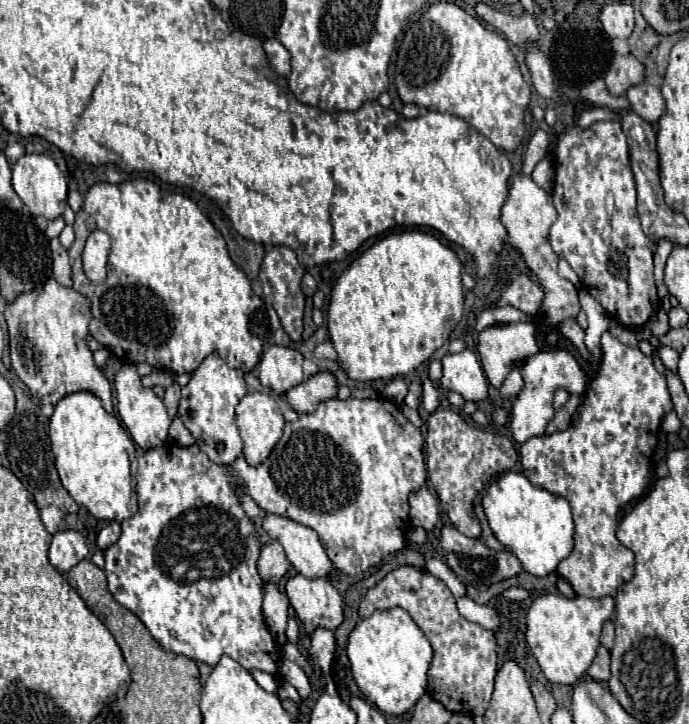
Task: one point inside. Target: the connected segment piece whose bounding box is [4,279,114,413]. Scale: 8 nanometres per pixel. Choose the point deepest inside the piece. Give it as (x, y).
(46, 328)

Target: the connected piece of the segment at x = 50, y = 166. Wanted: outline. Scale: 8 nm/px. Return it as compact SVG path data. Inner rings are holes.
M24 155L12 167L12 187L22 203L34 217L44 217L48 221L60 217L67 205L68 177L60 173L58 165L48 155Z

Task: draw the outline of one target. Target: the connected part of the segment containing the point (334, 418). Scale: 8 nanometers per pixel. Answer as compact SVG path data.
M350 397L346 401L328 399L328 401L322 401L314 413L300 415L296 421L288 423L284 427L282 439L276 443L276 447L272 449L270 457L264 463L256 465L256 467L250 467L242 457L238 457L232 463L232 469L246 483L248 495L256 501L258 507L262 507L262 511L266 511L266 513L280 513L280 515L296 521L296 523L302 523L302 525L314 529L320 535L320 541L322 541L322 545L326 549L326 555L330 557L332 565L338 571L346 573L346 575L360 575L360 573L368 571L372 565L380 563L388 555L398 553L404 547L404 531L406 531L406 527L410 523L410 517L408 517L408 511L410 511L408 497L410 497L410 493L414 493L414 491L418 491L420 487L426 485L426 463L424 463L424 451L422 449L424 449L424 435L422 435L422 431L416 429L404 417L404 413L400 411L400 407L396 403L386 401L386 399L354 399L354 397Z

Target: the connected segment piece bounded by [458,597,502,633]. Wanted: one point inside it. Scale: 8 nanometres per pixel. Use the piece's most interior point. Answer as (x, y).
(488, 617)

